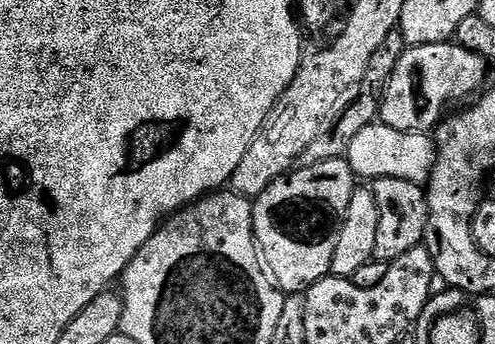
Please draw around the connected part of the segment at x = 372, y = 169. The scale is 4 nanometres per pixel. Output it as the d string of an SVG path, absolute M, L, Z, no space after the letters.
M376 122L365 126L365 130L360 130L353 137L345 159L356 177L363 179L364 176L367 182L381 178L405 178L414 184L426 185L431 176L431 168L435 165L435 148L430 135L393 130L393 126Z

